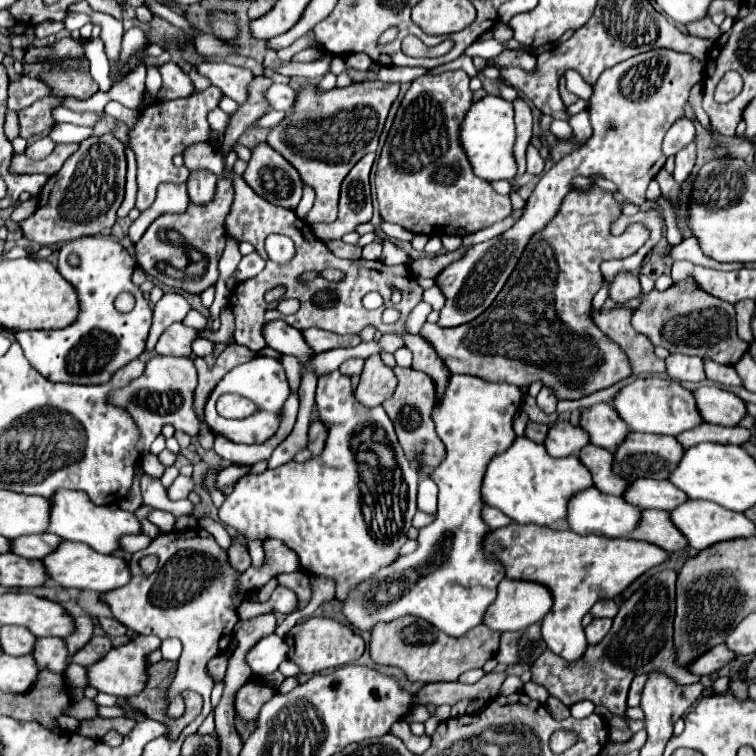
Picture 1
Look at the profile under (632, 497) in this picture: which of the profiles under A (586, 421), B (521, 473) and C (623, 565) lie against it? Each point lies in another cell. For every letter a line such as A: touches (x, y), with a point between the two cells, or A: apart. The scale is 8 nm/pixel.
A: apart
B: apart
C: apart

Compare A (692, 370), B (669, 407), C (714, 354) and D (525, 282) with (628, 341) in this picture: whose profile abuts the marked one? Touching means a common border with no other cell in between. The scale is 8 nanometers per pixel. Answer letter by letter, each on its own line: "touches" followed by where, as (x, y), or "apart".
A: touches (665, 366)
B: touches (649, 374)
C: touches (638, 331)
D: touches (611, 341)

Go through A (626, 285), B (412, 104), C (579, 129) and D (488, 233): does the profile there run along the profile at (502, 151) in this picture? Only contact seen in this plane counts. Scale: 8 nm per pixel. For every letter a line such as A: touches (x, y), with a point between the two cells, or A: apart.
A: apart
B: touches (463, 149)
C: apart
D: apart

